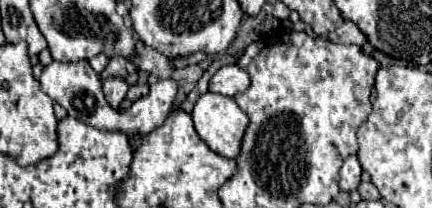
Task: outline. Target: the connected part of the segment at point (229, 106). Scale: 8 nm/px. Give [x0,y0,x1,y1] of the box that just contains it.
[193,92,249,158]

